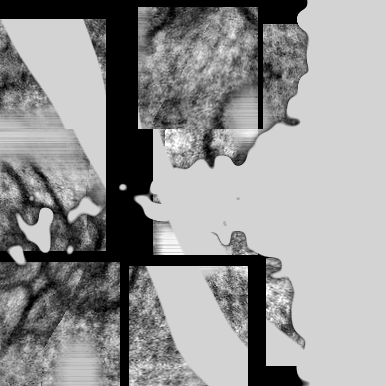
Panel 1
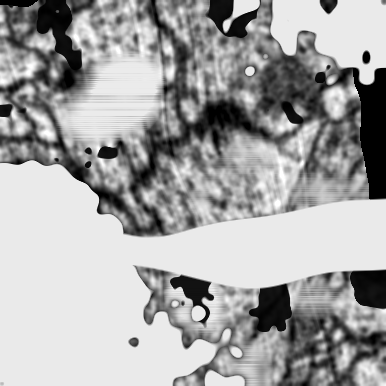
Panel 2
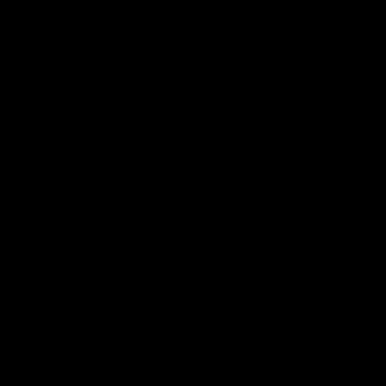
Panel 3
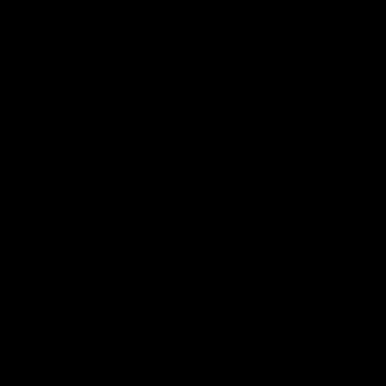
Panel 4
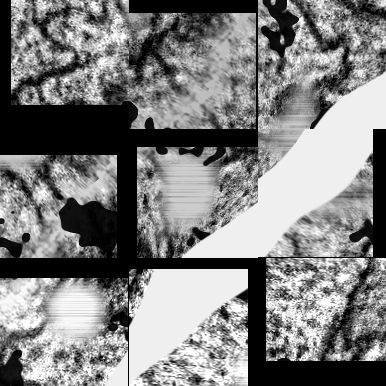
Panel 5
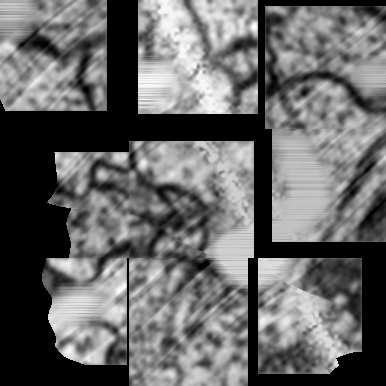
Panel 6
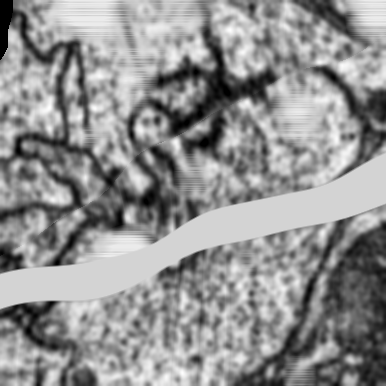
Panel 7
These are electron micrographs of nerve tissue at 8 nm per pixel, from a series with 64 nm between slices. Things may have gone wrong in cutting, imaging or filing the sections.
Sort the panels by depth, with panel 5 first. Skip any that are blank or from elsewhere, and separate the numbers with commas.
5, 1, 2, 6, 7

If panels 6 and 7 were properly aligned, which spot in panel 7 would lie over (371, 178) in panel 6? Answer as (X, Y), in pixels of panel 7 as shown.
(356, 227)

